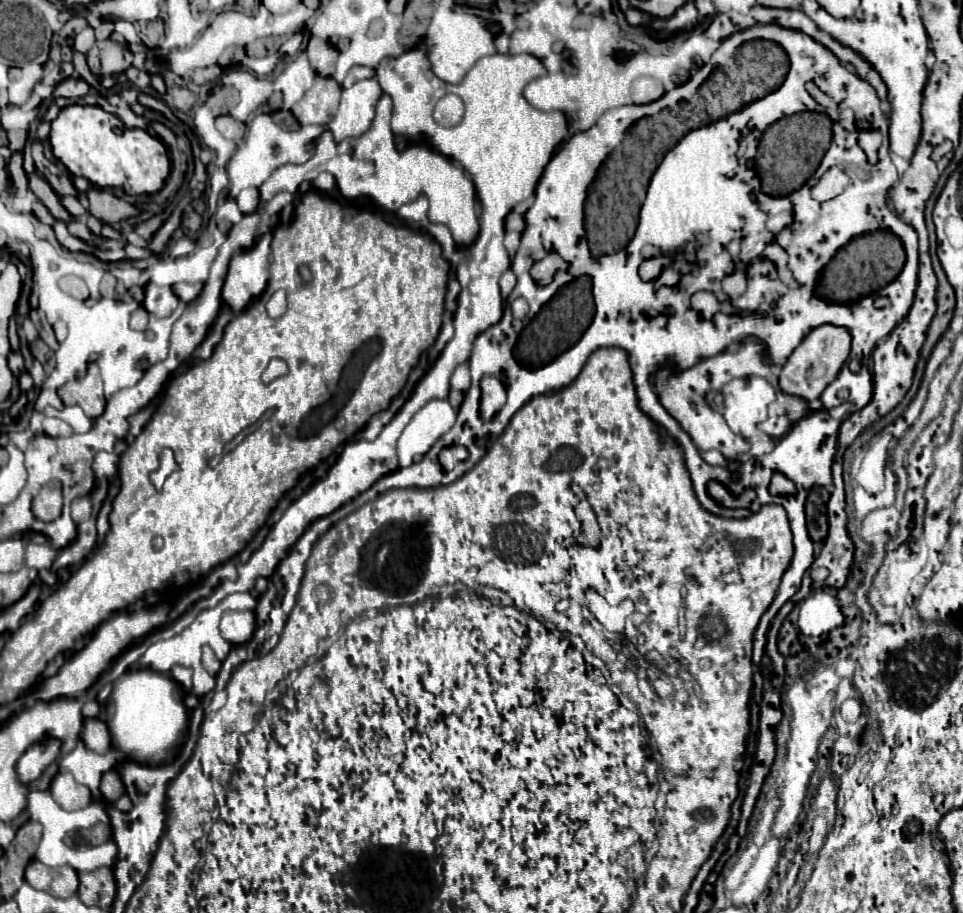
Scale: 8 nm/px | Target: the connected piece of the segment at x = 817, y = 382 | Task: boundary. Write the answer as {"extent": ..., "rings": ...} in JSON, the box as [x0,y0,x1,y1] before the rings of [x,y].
{"extent":[779,324,851,408],"rings":[[[821,324],[819,328],[813,328],[805,336],[805,340],[795,348],[795,352],[785,362],[779,374],[779,388],[785,394],[805,398],[811,408],[819,408],[821,392],[825,390],[827,384],[835,380],[835,376],[839,374],[839,368],[843,368],[849,354],[851,354],[851,334],[847,332],[847,328],[833,326],[833,324]]]}

